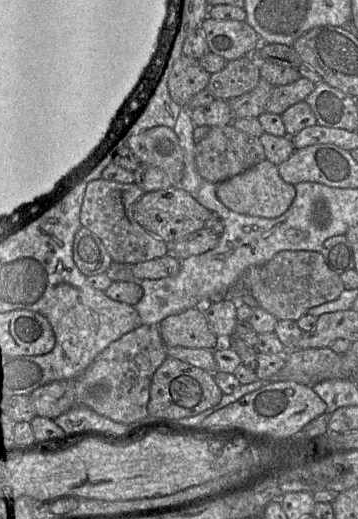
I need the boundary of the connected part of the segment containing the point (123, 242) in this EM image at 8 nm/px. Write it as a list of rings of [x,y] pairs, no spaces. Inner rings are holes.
[[[103,179],[94,180],[86,187],[80,211],[81,226],[101,240],[115,263],[135,265],[170,253],[170,245],[145,230],[133,216],[134,205],[144,194],[135,183],[124,184]]]

